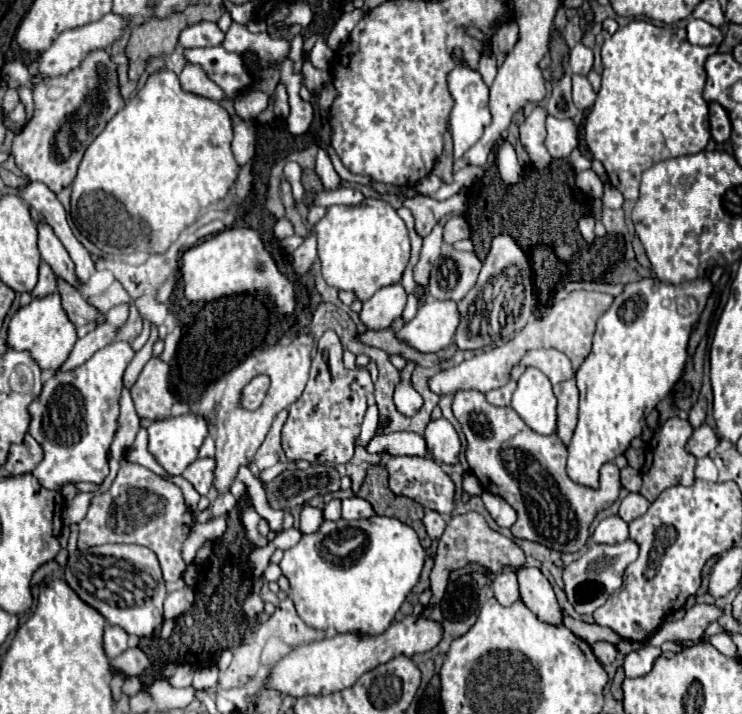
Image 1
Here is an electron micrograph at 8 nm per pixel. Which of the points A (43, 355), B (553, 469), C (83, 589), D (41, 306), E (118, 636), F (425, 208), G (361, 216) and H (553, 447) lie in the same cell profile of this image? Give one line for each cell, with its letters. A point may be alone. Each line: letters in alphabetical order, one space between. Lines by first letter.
A D
B H
C
E
F
G

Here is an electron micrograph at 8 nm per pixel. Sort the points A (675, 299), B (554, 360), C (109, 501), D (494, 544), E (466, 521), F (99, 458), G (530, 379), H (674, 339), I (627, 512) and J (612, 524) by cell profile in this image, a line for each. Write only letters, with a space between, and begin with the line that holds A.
A H
B
C
D E
F
G
I
J

